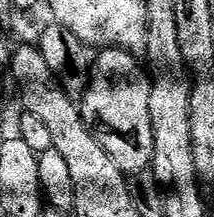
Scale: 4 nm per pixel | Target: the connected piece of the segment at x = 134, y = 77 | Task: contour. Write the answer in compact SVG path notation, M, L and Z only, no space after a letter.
M105 46L96 53L89 70L89 87L80 101L81 117L87 122L91 134L115 158L121 171L126 174L144 172L152 165L155 150L155 134L151 130L151 76L144 63L137 64L138 57L123 48Z

